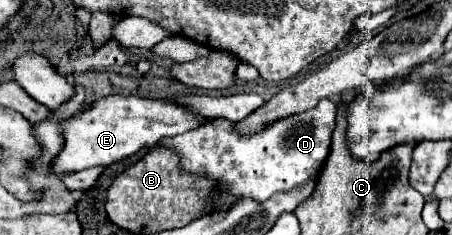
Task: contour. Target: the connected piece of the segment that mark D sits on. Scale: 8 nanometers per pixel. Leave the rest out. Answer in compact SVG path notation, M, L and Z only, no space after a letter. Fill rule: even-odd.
M320 100L316 108L286 116L286 120L276 120L276 124L266 124L256 134L240 134L236 122L216 118L202 122L198 128L184 134L164 138L158 146L174 150L180 156L184 172L204 176L216 184L226 184L226 192L236 198L264 202L276 192L290 192L292 188L302 188L308 180L318 178L330 154L334 118L336 104L332 100ZM274 132L278 140L274 140Z

